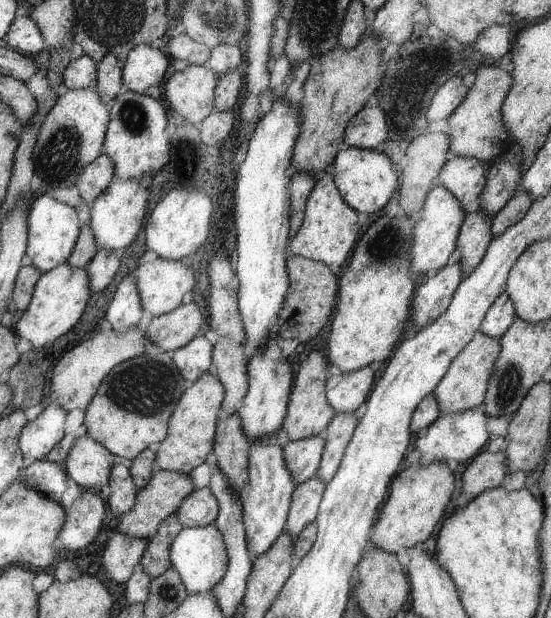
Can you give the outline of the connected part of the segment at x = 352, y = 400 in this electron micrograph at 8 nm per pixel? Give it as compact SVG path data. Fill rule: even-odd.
M370 365L350 373L329 375L324 391L328 405L336 411L336 416L355 412L367 401L379 371L379 367Z

